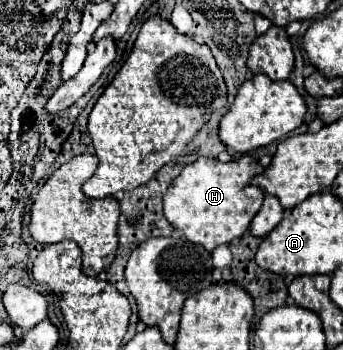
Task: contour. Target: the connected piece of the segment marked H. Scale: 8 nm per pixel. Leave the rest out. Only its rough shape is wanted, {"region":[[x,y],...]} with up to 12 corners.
{"region":[[249,155],[199,157],[163,195],[165,219],[213,251],[265,193]]}

